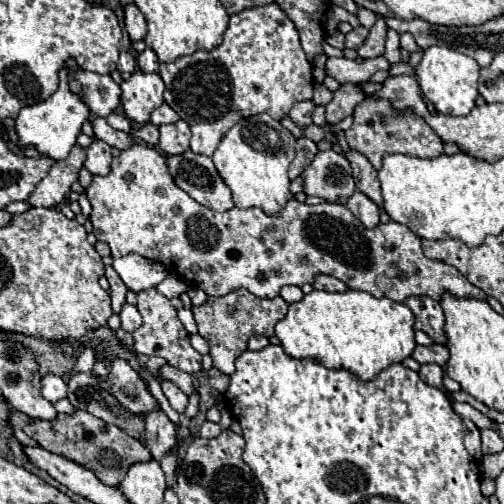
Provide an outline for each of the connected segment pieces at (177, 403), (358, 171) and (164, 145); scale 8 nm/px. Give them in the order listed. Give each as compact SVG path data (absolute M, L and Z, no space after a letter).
M162 381L162 391L168 397L172 409L182 415L186 411L186 407L188 407L188 395L184 395L174 383L168 383L168 381Z
M350 149L348 153L344 153L344 157L350 161L352 171L354 171L354 181L358 191L362 191L364 195L368 195L374 203L378 203L378 207L382 209L382 195L380 195L380 181L378 181L378 171L370 165L370 161L360 155L356 149Z
M178 119L176 123L168 123L164 127L160 127L160 143L158 147L166 153L166 155L178 155L184 153L190 145L190 127L186 121Z

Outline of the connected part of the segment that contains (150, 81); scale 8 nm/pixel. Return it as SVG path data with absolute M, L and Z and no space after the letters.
M134 71L128 81L122 81L122 107L126 117L144 125L150 121L152 109L164 103L164 81L158 73Z

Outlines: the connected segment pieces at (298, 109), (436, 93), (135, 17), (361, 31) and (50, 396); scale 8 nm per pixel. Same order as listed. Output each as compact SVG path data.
M300 101L300 103L296 103L296 105L292 107L292 111L288 113L288 117L290 117L300 129L304 129L304 127L308 127L308 125L312 123L312 113L314 113L314 109L316 109L316 103L314 103L314 101Z
M428 47L422 53L422 61L416 67L416 79L422 87L422 93L434 103L436 111L444 115L468 115L478 97L478 71L480 65L450 47Z
M130 3L130 5L126 5L124 13L126 13L126 31L128 31L130 39L132 41L144 39L146 37L146 19L140 13L140 9L134 3Z
M360 25L360 27L352 29L352 31L346 35L346 47L348 47L348 49L358 49L358 47L364 43L366 37L368 37L368 29Z
M48 373L48 375L42 377L42 395L44 395L50 403L66 397L66 391L68 391L68 385L66 385L66 381L64 381L60 375Z

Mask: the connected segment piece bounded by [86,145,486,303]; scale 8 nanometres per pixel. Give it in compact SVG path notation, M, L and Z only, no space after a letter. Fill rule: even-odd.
M132 145L130 149L122 151L120 157L112 159L108 175L92 175L92 183L86 193L92 205L90 221L94 227L94 235L98 241L110 247L114 259L136 253L144 259L164 263L168 273L174 271L188 283L202 289L206 295L220 297L244 287L256 297L272 299L284 285L302 287L304 283L310 283L314 275L326 273L340 279L348 289L366 291L378 299L388 297L396 303L404 303L410 295L426 295L434 301L440 301L444 291L450 291L456 297L486 297L486 293L474 287L456 267L428 259L422 253L422 239L414 235L406 225L388 221L378 223L374 229L362 229L362 223L346 205L304 205L296 199L290 199L276 215L268 215L258 207L232 207L224 213L212 211L196 203L188 193L174 185L164 163L164 155L150 145Z

